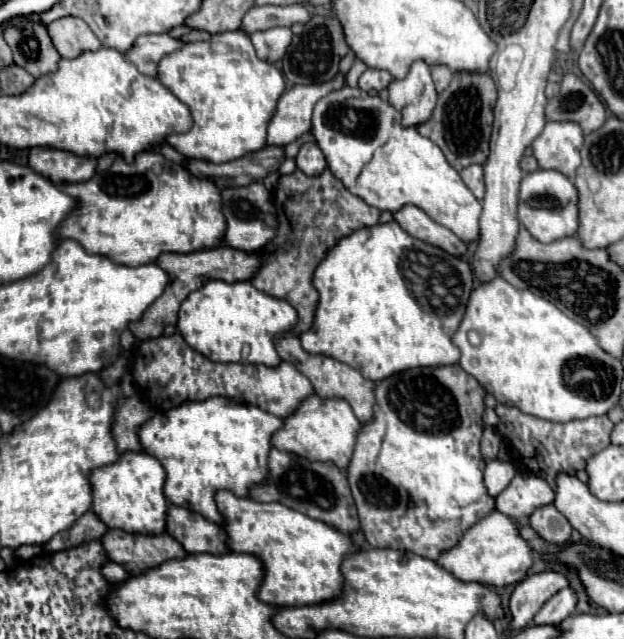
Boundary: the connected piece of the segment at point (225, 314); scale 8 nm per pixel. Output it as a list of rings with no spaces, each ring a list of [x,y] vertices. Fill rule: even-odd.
[[[209,281],[181,303],[177,329],[193,351],[211,361],[277,367],[281,357],[277,355],[273,339],[281,333],[291,333],[295,323],[297,311],[287,301],[257,291],[249,281]]]

